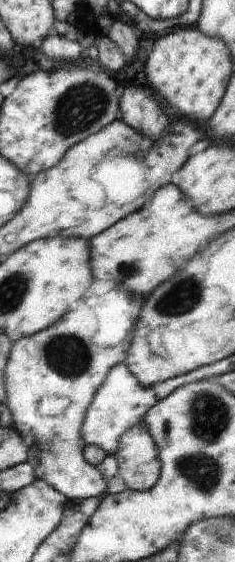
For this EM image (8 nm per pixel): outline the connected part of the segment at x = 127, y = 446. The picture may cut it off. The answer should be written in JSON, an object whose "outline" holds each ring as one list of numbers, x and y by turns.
{"outline":[[143,421,123,432,115,458,119,466,118,475,123,478,127,489,146,491,159,480,159,450]]}

